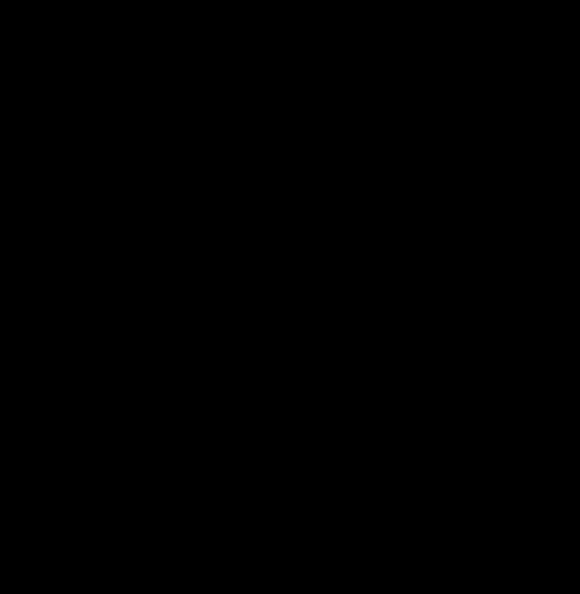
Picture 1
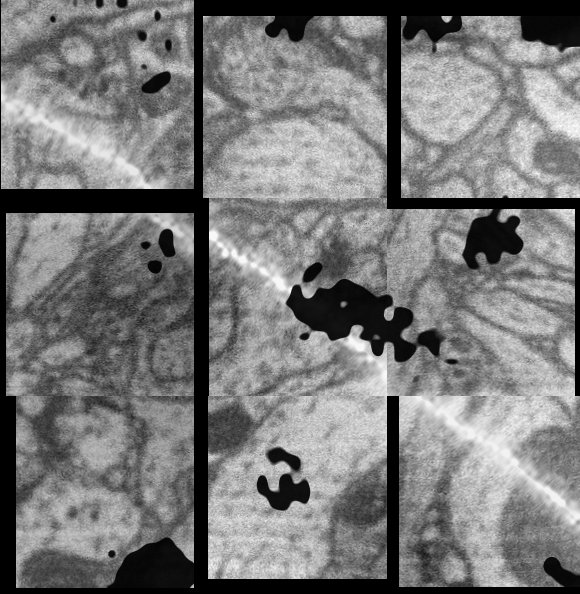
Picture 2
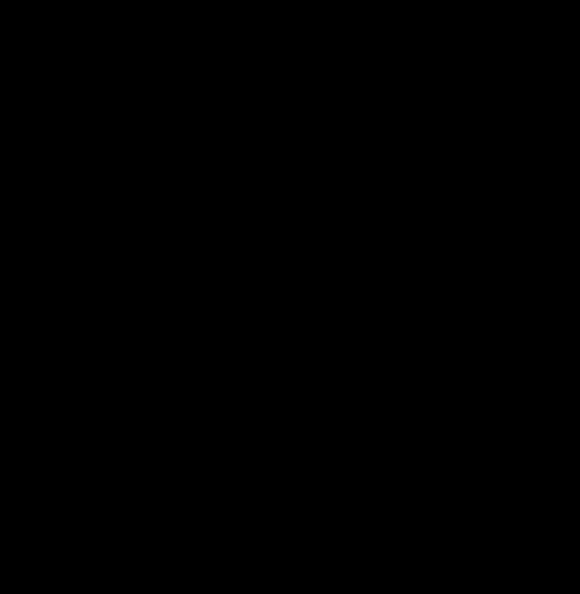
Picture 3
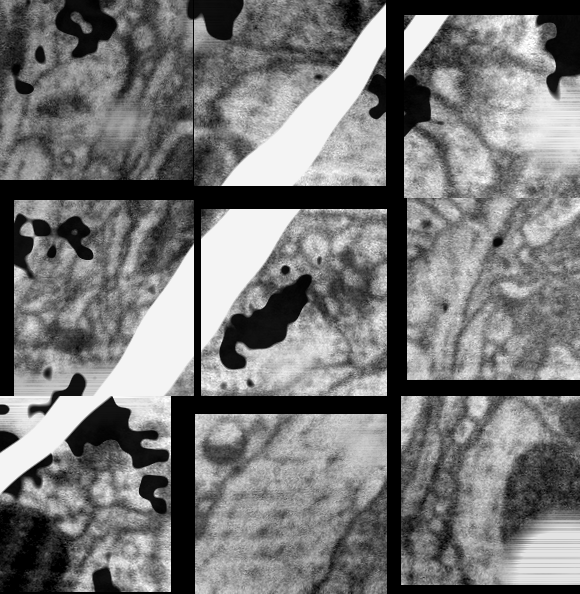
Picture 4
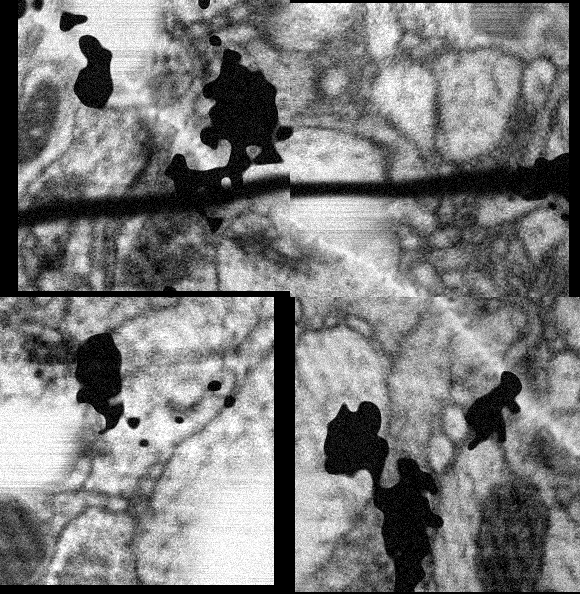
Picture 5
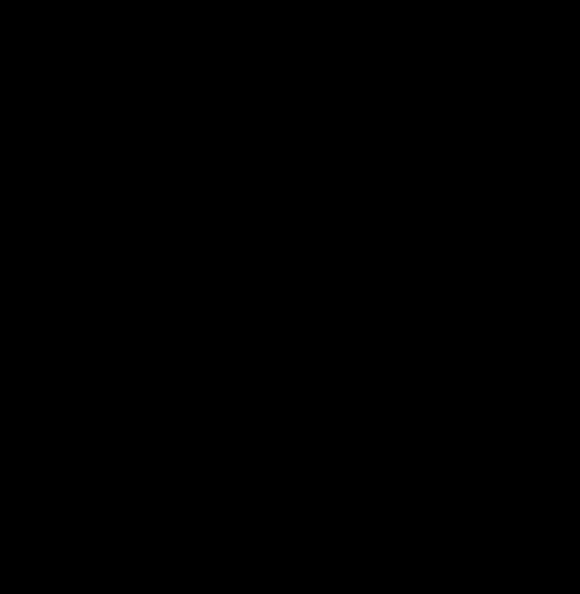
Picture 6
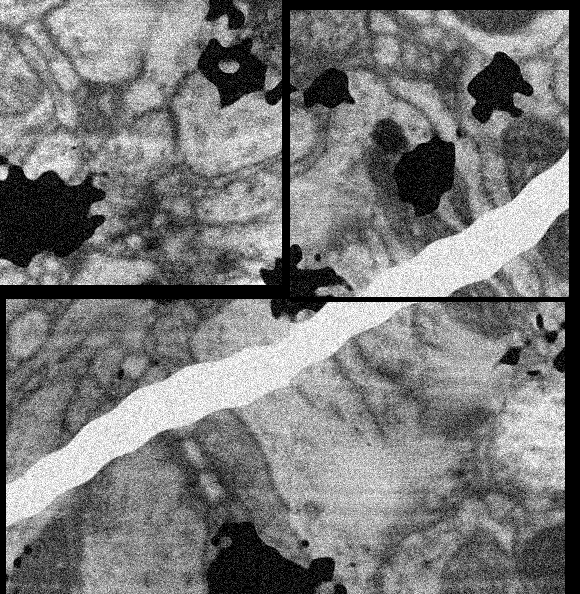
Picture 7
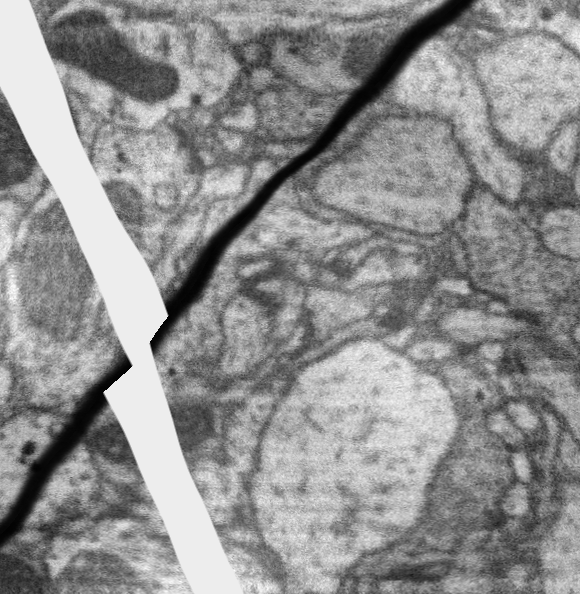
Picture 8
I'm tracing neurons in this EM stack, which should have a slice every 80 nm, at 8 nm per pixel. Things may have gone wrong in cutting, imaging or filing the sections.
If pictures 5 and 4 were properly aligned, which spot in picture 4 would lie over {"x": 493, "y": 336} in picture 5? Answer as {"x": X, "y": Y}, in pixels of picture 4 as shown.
{"x": 535, "y": 329}

